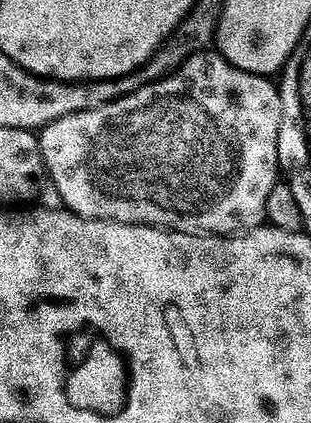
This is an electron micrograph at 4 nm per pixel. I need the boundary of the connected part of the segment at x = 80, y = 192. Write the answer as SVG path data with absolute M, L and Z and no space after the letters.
M207 49L205 51L197 51L196 54L179 65L172 74L165 75L163 79L157 79L155 83L146 83L140 89L136 89L116 101L110 101L108 105L100 105L96 109L86 109L80 113L68 113L68 117L60 117L56 121L52 121L46 127L41 128L37 132L37 136L42 160L46 166L46 174L49 182L51 184L54 182L54 187L58 190L59 197L62 198L61 206L67 211L74 211L85 219L107 219L108 221L116 221L117 223L142 223L146 227L165 227L167 231L186 231L190 235L236 235L244 231L251 231L254 227L263 226L266 218L266 206L268 205L268 193L272 193L274 184L279 182L280 179L278 134L280 133L280 117L282 116L282 104L284 102L283 96L278 96L278 93L280 94L279 88L277 86L274 88L270 82L271 80L267 76L248 73L244 69L234 67L217 50Z

